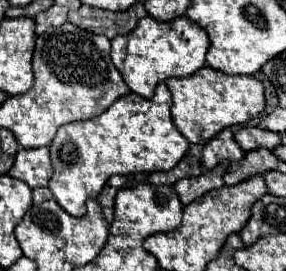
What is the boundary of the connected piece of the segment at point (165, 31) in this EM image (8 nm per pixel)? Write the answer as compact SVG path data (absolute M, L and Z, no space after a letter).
M144 17L138 21L134 33L112 39L112 61L130 91L150 99L160 81L170 77L186 77L202 69L206 65L208 47L210 39L206 37L206 31L198 29L198 25L190 25L186 17L178 17L166 23L156 21L154 17Z

